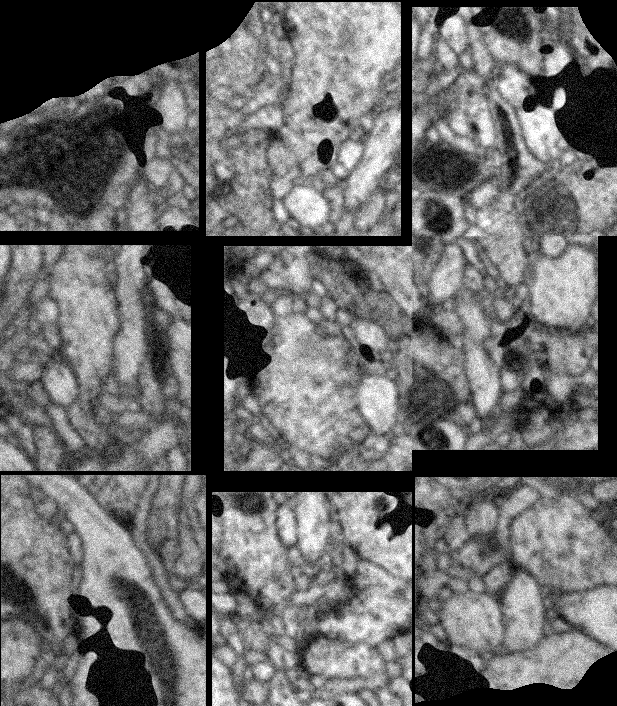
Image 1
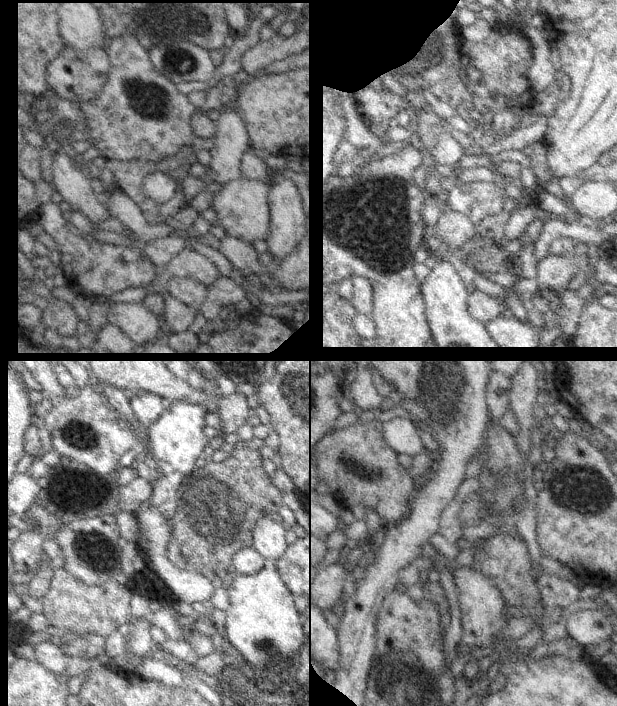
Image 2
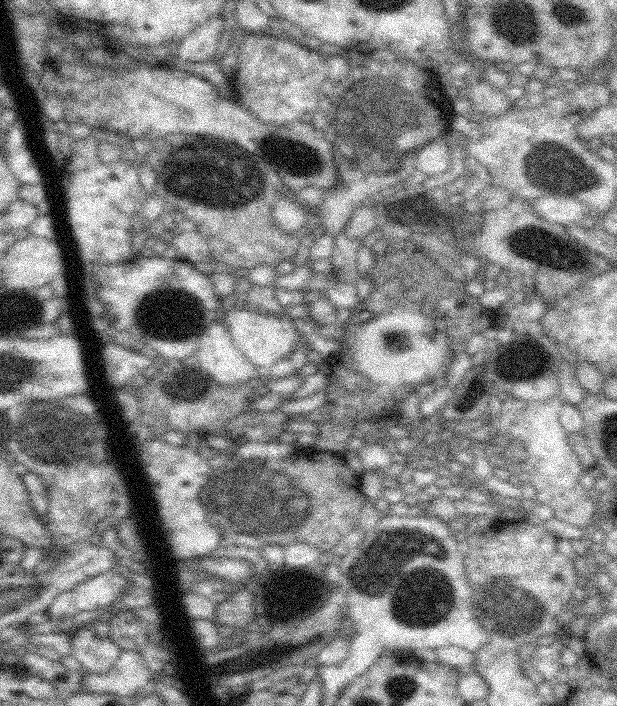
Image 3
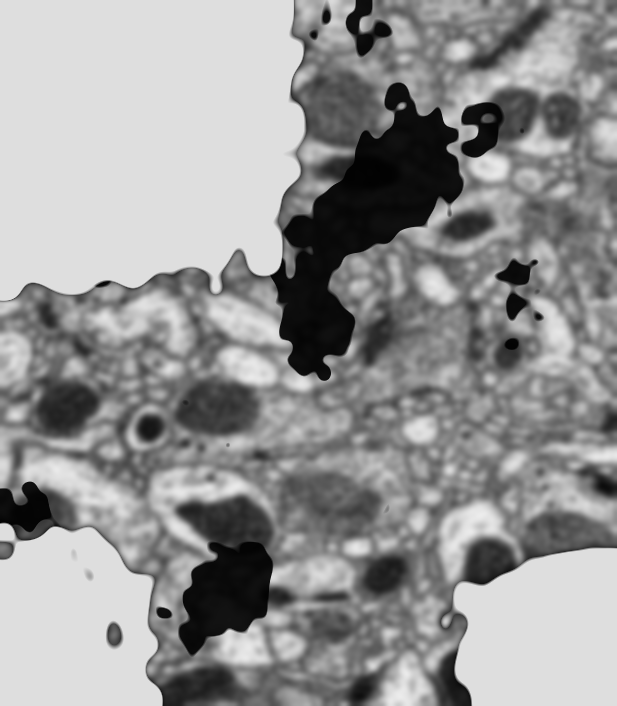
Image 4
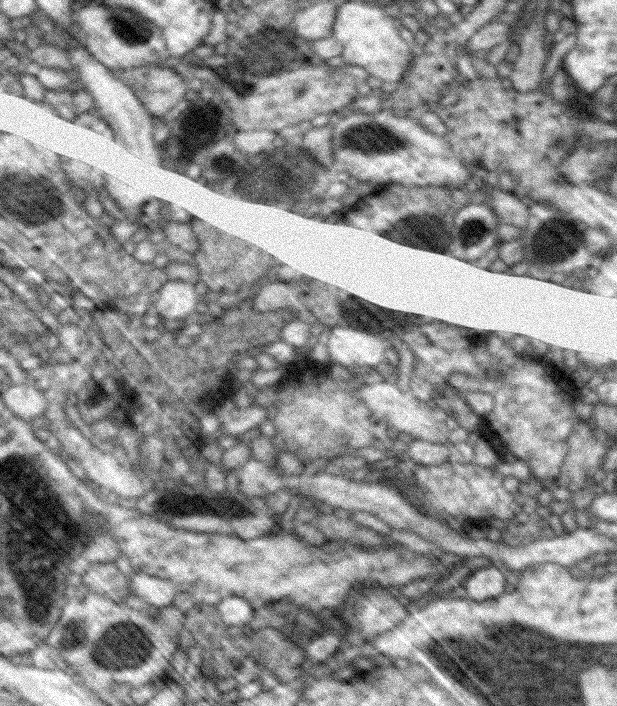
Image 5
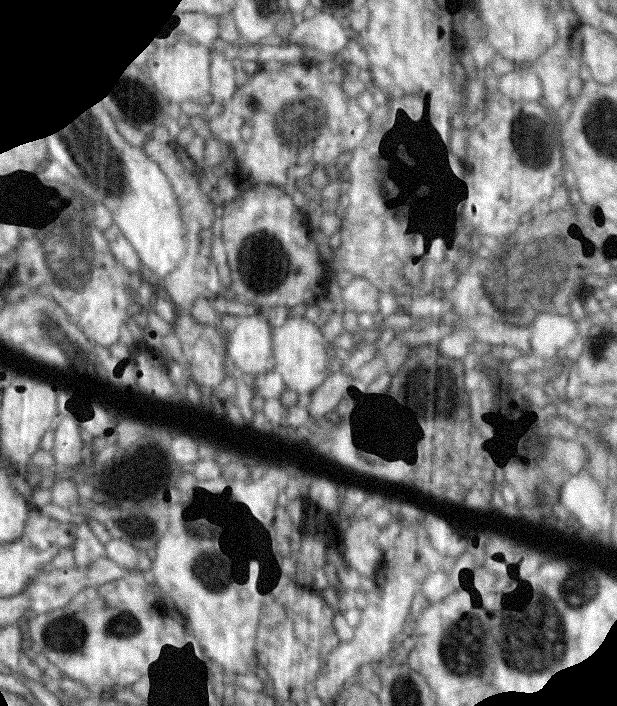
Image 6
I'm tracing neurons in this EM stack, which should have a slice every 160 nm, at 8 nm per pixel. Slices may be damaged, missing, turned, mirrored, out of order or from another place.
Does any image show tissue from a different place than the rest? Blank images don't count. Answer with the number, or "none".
none

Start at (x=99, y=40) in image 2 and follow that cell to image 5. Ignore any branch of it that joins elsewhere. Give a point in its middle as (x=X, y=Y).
(x=356, y=350)

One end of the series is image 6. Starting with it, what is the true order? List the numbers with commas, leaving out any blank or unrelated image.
6, 3, 4, 5, 1, 2

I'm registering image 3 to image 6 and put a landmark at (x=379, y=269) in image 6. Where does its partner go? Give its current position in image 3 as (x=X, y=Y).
(x=260, y=233)

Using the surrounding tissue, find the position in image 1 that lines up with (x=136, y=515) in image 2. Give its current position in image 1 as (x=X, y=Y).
(x=483, y=199)

